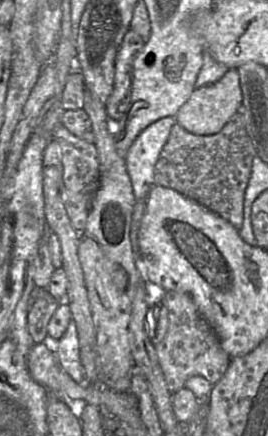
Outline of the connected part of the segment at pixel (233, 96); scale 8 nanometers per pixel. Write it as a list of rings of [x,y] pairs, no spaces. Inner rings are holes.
[[[229,68],[219,81],[195,88],[190,98],[178,110],[176,121],[192,134],[214,135],[223,129],[240,106],[242,91],[239,73],[236,68]]]

